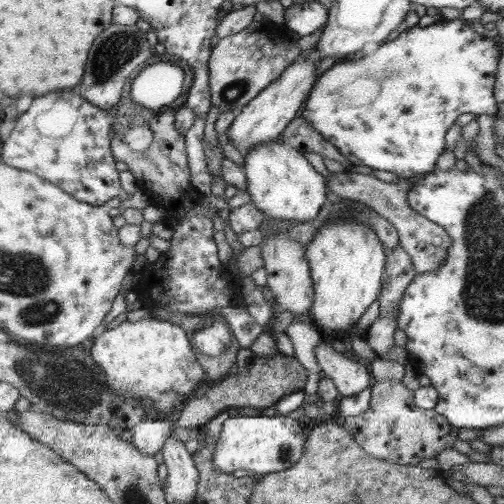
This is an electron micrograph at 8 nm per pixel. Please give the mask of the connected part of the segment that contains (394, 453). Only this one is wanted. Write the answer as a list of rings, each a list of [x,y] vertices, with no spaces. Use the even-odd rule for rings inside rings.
[[[401,380],[372,382],[370,408],[360,416],[347,417],[343,428],[366,453],[401,465],[418,465],[421,460],[437,458],[447,448],[454,448],[457,429],[435,410],[424,410],[414,402],[414,393]]]

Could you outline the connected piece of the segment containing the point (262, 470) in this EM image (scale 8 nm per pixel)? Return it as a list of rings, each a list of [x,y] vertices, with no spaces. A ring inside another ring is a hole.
[[[286,415],[229,416],[216,442],[212,463],[216,471],[232,474],[234,470],[242,469],[261,477],[292,468],[304,453],[304,443],[304,432],[298,419]]]

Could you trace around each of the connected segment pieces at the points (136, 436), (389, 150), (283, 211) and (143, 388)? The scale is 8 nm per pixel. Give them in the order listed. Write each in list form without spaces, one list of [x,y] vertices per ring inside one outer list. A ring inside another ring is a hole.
[[[144,418],[134,426],[131,444],[145,455],[154,457],[169,438],[171,427],[167,421]]]
[[[463,18],[449,21],[439,20],[426,27],[420,27],[419,25],[412,28],[403,27],[401,32],[402,34],[394,40],[386,40],[374,53],[358,60],[343,60],[342,62],[338,60],[336,66],[324,71],[316,80],[314,87],[312,87],[301,116],[316,132],[320,132],[322,138],[333,144],[344,155],[344,158],[348,159],[353,165],[369,166],[373,170],[394,172],[403,180],[410,179],[414,175],[428,174],[435,171],[438,157],[441,152],[445,152],[446,141],[444,136],[460,114],[470,112],[470,114],[480,116],[480,114],[494,115],[498,112],[493,93],[502,49],[496,45],[497,42],[493,38],[489,39],[482,34],[476,33],[470,27],[470,23]]]
[[[282,140],[256,146],[245,155],[244,162],[251,201],[266,218],[308,222],[316,218],[324,202],[328,201],[326,178],[317,172],[303,152],[284,144]]]
[[[145,316],[138,322],[125,321],[120,326],[100,334],[92,346],[92,359],[104,371],[108,389],[137,404],[144,398],[154,399],[172,390],[176,394],[184,395],[194,391],[195,388],[201,389],[201,380],[205,377],[186,332],[178,325],[150,316]]]

